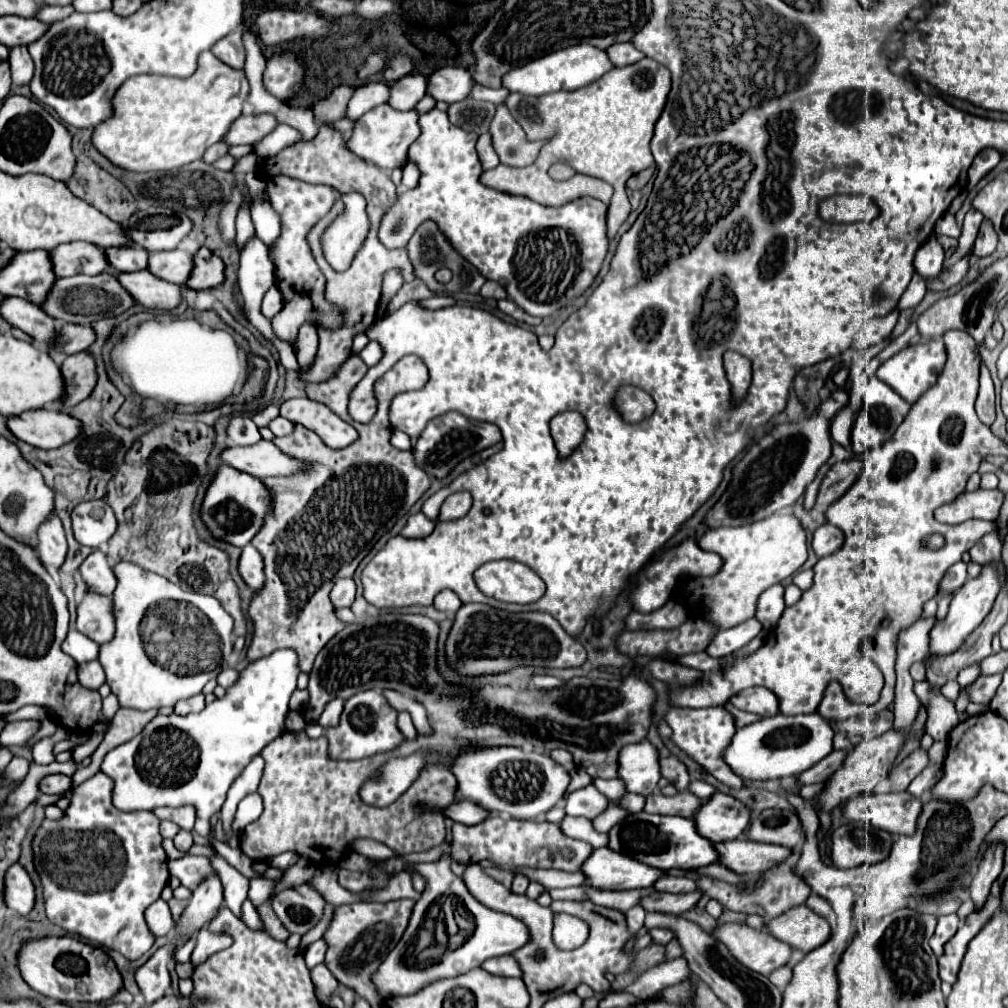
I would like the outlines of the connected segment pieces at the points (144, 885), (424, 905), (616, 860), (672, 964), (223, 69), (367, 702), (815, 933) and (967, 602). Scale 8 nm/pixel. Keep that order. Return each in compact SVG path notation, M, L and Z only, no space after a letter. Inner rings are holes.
M102 771L74 787L64 815L56 821L44 819L32 839L34 867L42 883L46 917L72 935L84 937L104 949L120 951L128 961L140 959L154 943L154 935L144 921L144 909L160 897L170 879L158 825L160 819L152 811L118 811L112 805L112 779Z
M448 855L436 863L406 863L408 871L420 873L426 879L426 889L414 905L400 943L372 977L382 997L412 995L428 983L480 967L486 959L510 955L530 941L530 931L522 921L478 903L464 881L450 871L450 863Z
M608 847L594 849L590 859L582 863L580 871L586 877L588 887L606 887L608 891L646 889L664 873L630 859L628 855L614 853Z
M676 957L676 959L664 961L664 963L648 969L632 985L620 991L630 991L638 999L650 999L650 997L656 997L658 993L662 993L666 987L682 983L690 975L692 975L692 971L690 971L686 959Z
M210 51L198 57L198 69L186 79L160 77L160 75L138 75L126 79L122 87L114 93L112 107L114 115L104 119L92 131L94 147L116 167L148 173L148 171L170 171L180 169L196 159L202 159L206 147L220 141L230 129L232 121L242 113L242 103L248 97L248 81L244 71L236 71L216 59Z
M362 691L358 695L352 695L344 703L340 725L326 729L326 735L330 739L330 757L362 759L398 747L404 741L404 735L396 727L396 715L398 715L396 709L388 705L388 701L380 691Z
M802 905L794 907L794 911L784 911L778 915L778 919L770 919L768 931L790 947L810 953L828 941L830 923L822 915L814 913L808 905Z
M988 563L982 567L982 571L976 579L968 579L954 593L954 597L950 601L948 617L942 623L936 621L934 629L930 631L930 655L948 655L948 653L956 651L964 643L964 639L978 627L978 623L982 623L982 619L990 613L998 591L1000 591L998 571L994 571L994 563Z

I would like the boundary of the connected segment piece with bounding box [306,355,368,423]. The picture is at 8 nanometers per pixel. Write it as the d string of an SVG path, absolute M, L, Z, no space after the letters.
M352 355L330 379L322 383L308 383L306 395L312 401L318 401L330 407L346 423L352 423L354 419L348 415L346 401L350 397L350 391L356 387L356 383L366 375L366 371L368 367L364 365L364 361L358 355Z

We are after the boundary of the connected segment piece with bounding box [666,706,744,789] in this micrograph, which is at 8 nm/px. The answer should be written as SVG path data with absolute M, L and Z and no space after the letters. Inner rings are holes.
M722 706L702 709L670 709L666 713L666 723L672 729L672 735L670 735L672 743L678 745L682 751L686 751L686 755L692 761L696 761L704 771L708 771L710 775L714 775L720 783L728 785L730 789L742 789L744 787L744 781L738 775L734 775L728 769L728 765L722 761L722 751L726 749L726 745L730 743L734 731L736 731L734 717L730 715L730 711L726 711ZM674 713L680 713L678 719L670 719L670 717L674 717Z

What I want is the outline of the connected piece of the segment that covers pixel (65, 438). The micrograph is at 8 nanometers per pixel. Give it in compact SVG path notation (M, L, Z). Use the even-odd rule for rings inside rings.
M30 409L6 421L12 435L40 449L56 449L70 443L82 429L78 419L54 409Z

